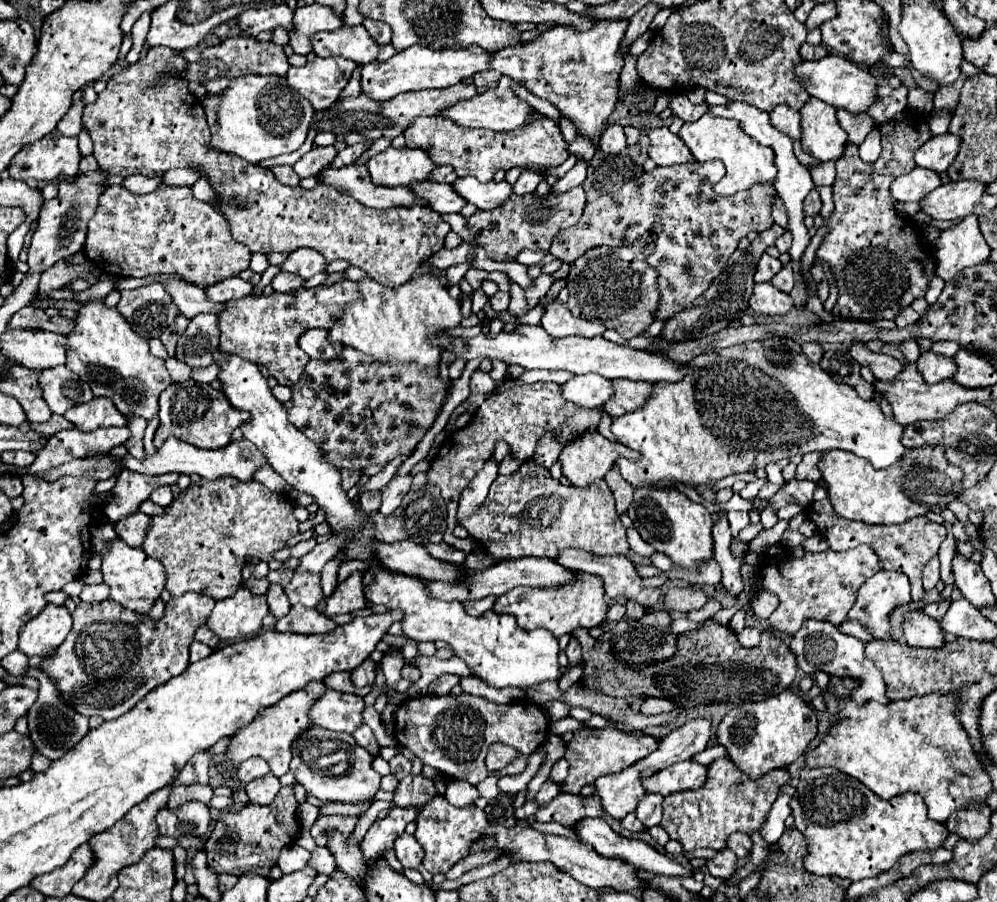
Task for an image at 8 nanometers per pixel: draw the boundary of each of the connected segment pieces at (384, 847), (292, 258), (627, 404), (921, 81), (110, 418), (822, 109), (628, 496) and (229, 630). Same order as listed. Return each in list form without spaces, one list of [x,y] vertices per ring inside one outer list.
[[[393,807],[385,819],[377,819],[361,841],[361,851],[367,861],[379,861],[385,857],[385,851],[393,849],[393,843],[399,835],[405,833],[405,825],[417,817],[413,807],[401,809]]]
[[[297,249],[289,253],[287,261],[281,265],[283,271],[295,273],[303,279],[309,279],[321,273],[325,267],[327,267],[327,259],[323,259],[323,255],[319,255],[319,251],[315,249]]]
[[[615,379],[615,395],[603,405],[603,409],[611,417],[621,417],[623,413],[637,411],[641,403],[645,403],[651,397],[651,391],[653,383]]]
[[[911,64],[907,66],[907,68],[911,71],[913,78],[915,79],[918,87],[926,90],[927,92],[935,92],[935,90],[938,88],[938,85],[931,81],[931,79],[927,79],[924,75],[921,75],[917,70],[915,70]]]
[[[95,397],[89,403],[73,407],[63,417],[73,421],[75,427],[81,431],[95,431],[99,427],[111,425],[127,425],[127,419],[117,411],[117,407],[107,397]]]
[[[811,97],[801,109],[801,127],[803,151],[821,161],[839,159],[843,155],[847,133],[837,123],[835,107]]]
[[[613,467],[613,471],[605,475],[605,481],[607,481],[609,489],[611,489],[613,495],[615,495],[617,513],[619,513],[619,515],[627,513],[629,505],[633,503],[633,487],[619,475],[619,469],[617,469],[617,467]]]
[[[239,587],[233,597],[215,603],[207,627],[223,641],[241,641],[261,631],[267,613],[269,605],[265,597],[255,597],[245,587]]]

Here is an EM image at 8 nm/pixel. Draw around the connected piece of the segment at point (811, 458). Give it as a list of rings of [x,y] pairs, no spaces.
[[[815,451],[815,453],[807,453],[803,457],[803,461],[797,465],[797,475],[795,479],[809,479],[809,481],[819,481],[821,479],[821,471],[817,467],[817,463],[821,461],[823,453],[821,451]]]

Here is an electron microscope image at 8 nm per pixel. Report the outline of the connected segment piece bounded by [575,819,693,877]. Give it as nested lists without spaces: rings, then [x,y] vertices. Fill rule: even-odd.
[[[583,819],[577,827],[575,827],[575,833],[581,837],[583,843],[591,845],[599,855],[603,857],[613,857],[613,859],[623,859],[627,863],[631,863],[633,867],[641,869],[641,871],[649,871],[649,873],[657,873],[657,875],[665,875],[665,877],[691,877],[693,871],[683,867],[681,863],[669,859],[667,855],[659,853],[655,847],[651,847],[649,843],[645,841],[639,841],[639,839],[627,839],[627,837],[621,837],[619,833],[615,833],[605,819]]]

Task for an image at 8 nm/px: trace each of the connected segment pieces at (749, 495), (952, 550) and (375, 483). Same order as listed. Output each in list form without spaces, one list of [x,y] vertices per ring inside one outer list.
[[[757,479],[757,481],[749,482],[746,484],[743,491],[741,491],[741,497],[743,499],[752,501],[755,499],[755,495],[758,494],[760,489],[768,482],[767,479]]]
[[[945,521],[944,526],[947,529],[947,537],[945,541],[941,543],[941,549],[939,549],[939,559],[941,559],[941,579],[949,585],[953,583],[953,575],[951,575],[951,563],[953,563],[953,557],[957,553],[957,541],[952,535],[952,524]]]
[[[407,455],[397,457],[395,461],[391,461],[391,463],[389,463],[389,465],[387,465],[387,467],[385,467],[381,473],[377,473],[377,475],[373,475],[373,477],[371,477],[371,481],[369,481],[369,483],[367,483],[367,485],[361,489],[361,493],[363,493],[363,491],[367,491],[367,489],[375,489],[375,487],[381,487],[381,489],[383,489],[383,487],[389,483],[389,479],[395,475],[397,467],[399,467],[399,465],[401,465],[405,459],[407,459]]]

